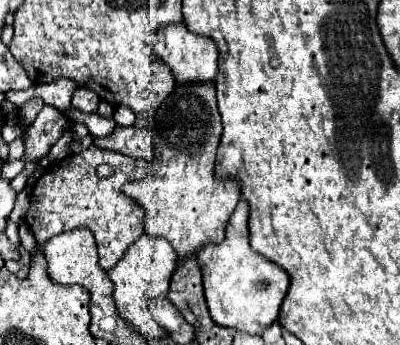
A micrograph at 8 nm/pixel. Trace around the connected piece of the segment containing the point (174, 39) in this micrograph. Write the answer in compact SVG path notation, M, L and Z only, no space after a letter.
M174 24L160 30L158 46L156 46L158 58L170 68L176 84L194 84L194 82L212 82L218 72L218 50L214 42L208 38L202 38L198 34L192 34L184 24Z

